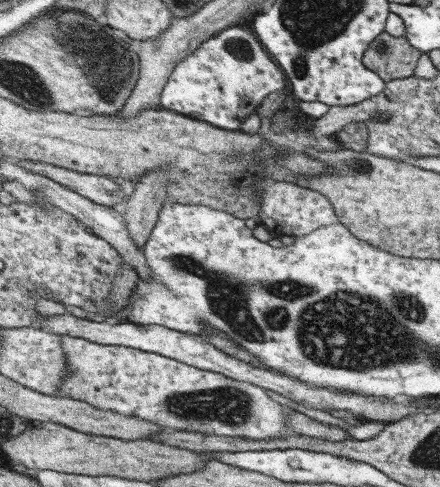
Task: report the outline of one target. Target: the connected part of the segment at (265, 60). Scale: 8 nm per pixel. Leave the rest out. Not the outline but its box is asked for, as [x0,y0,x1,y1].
[159,25,285,131]

